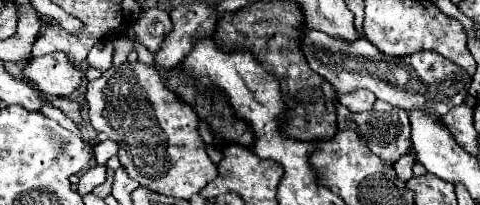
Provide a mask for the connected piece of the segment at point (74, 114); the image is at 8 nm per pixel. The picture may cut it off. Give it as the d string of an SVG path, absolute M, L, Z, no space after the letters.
M45 96L45 100L47 102L51 102L53 106L57 106L57 108L61 108L77 126L81 126L83 124L83 118L81 118L81 114L79 114L79 104L75 102L75 100L67 100L67 98L53 98L53 96Z

